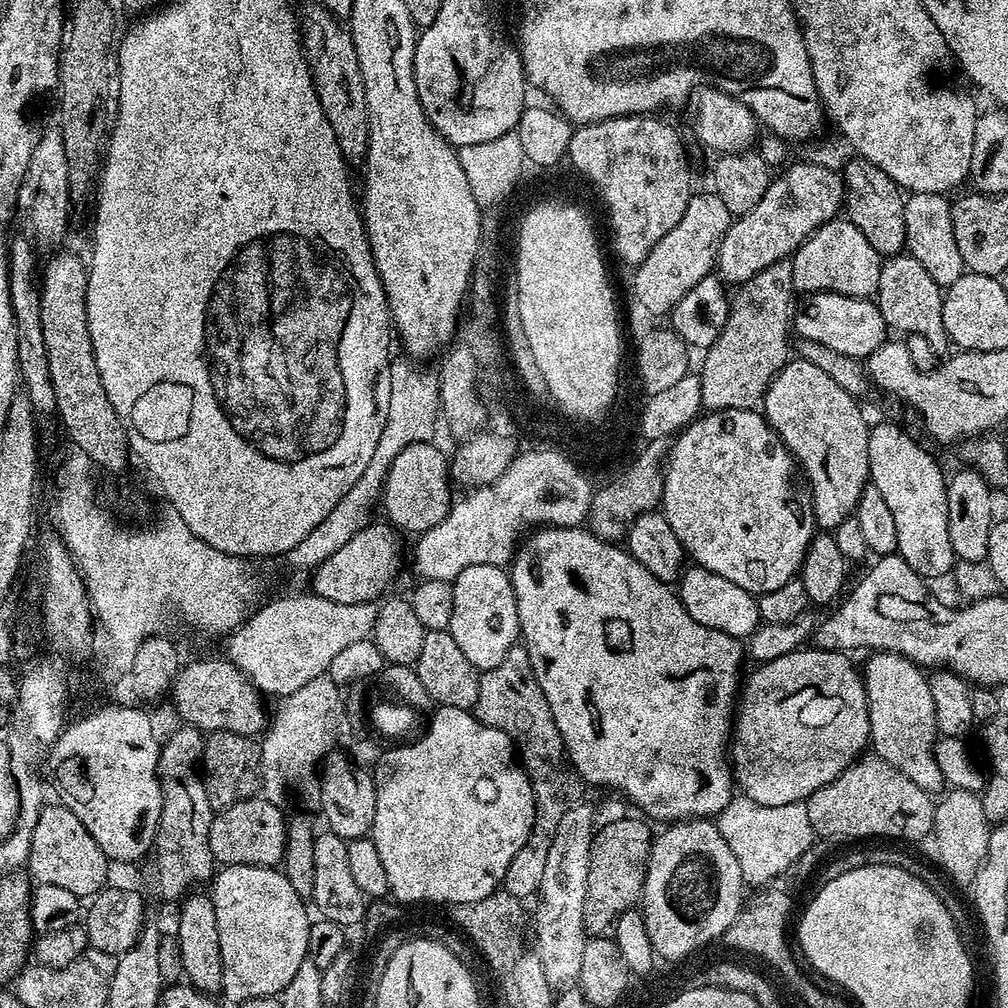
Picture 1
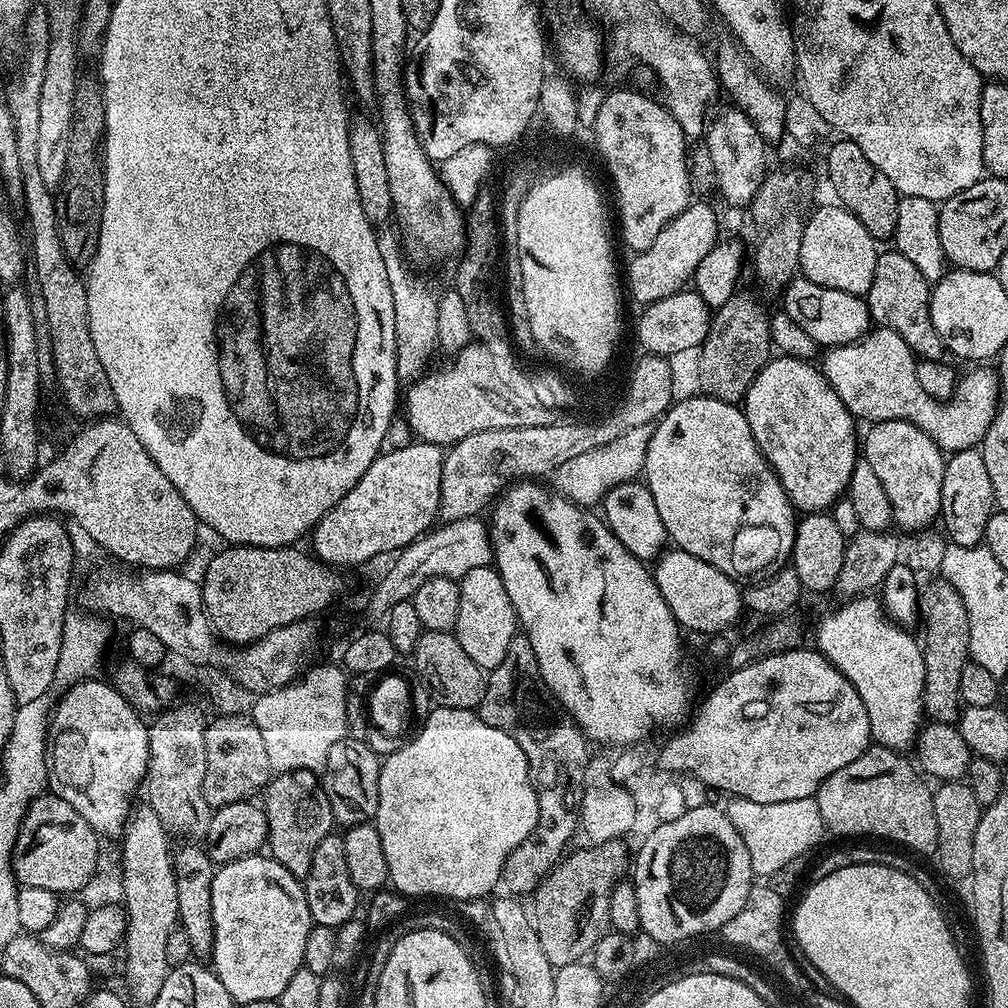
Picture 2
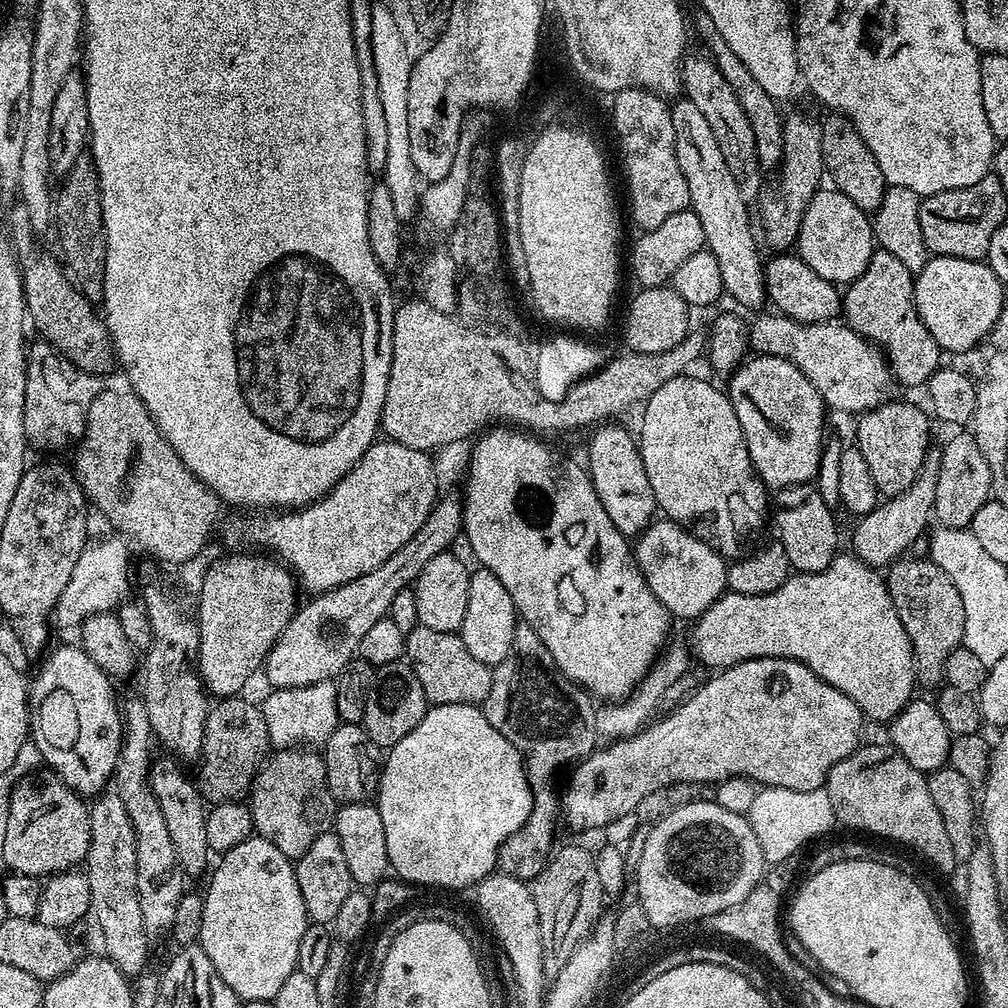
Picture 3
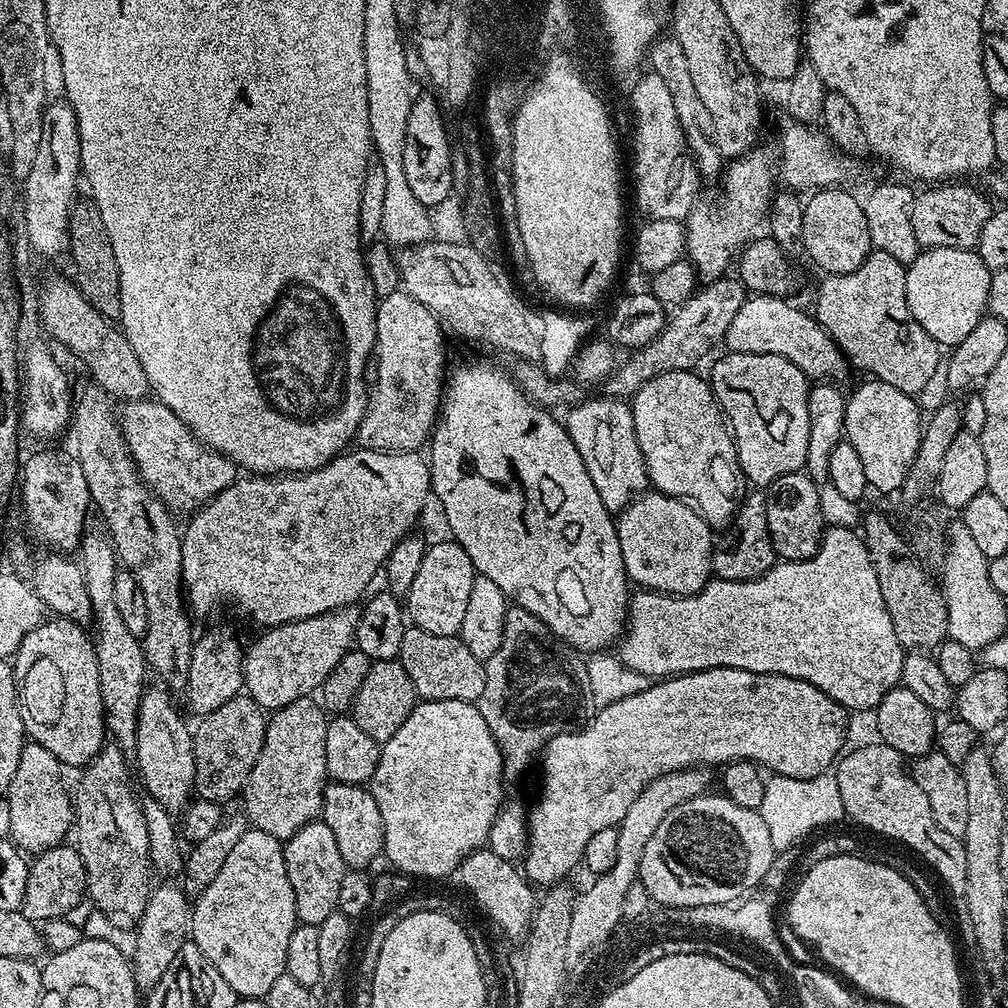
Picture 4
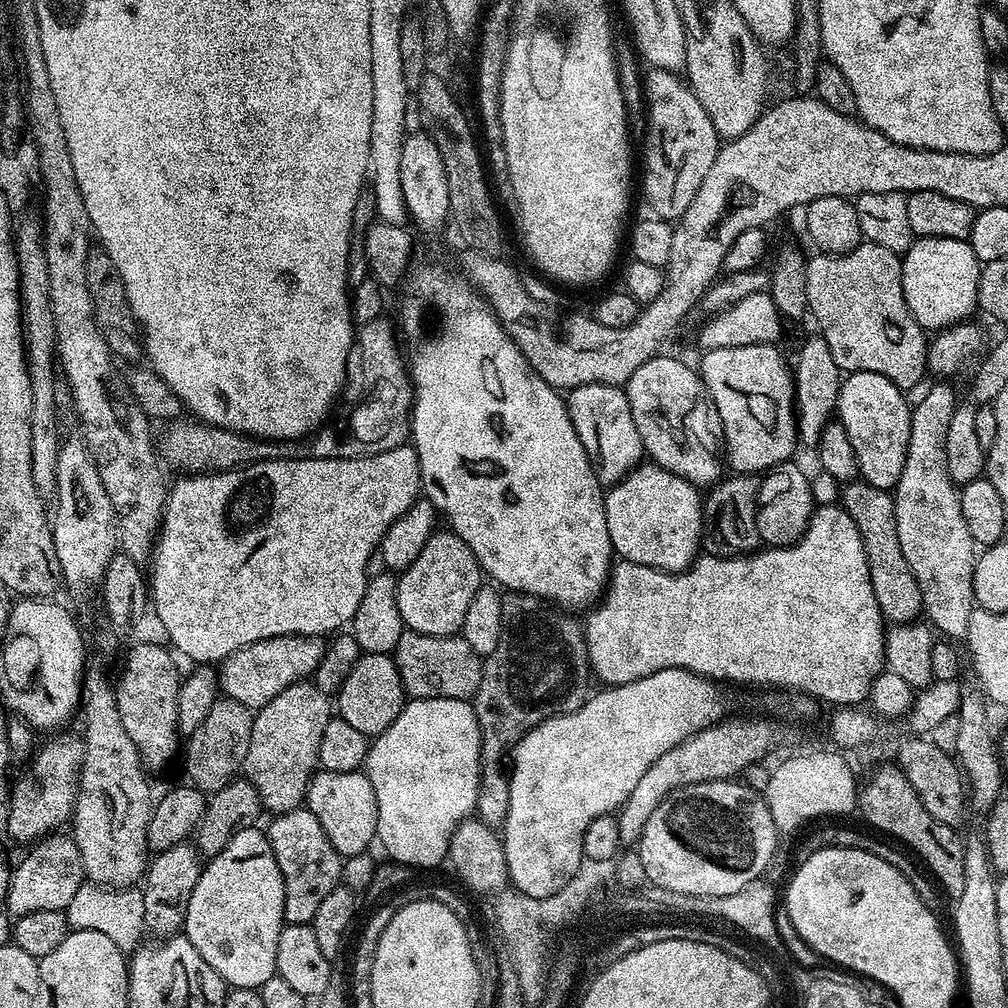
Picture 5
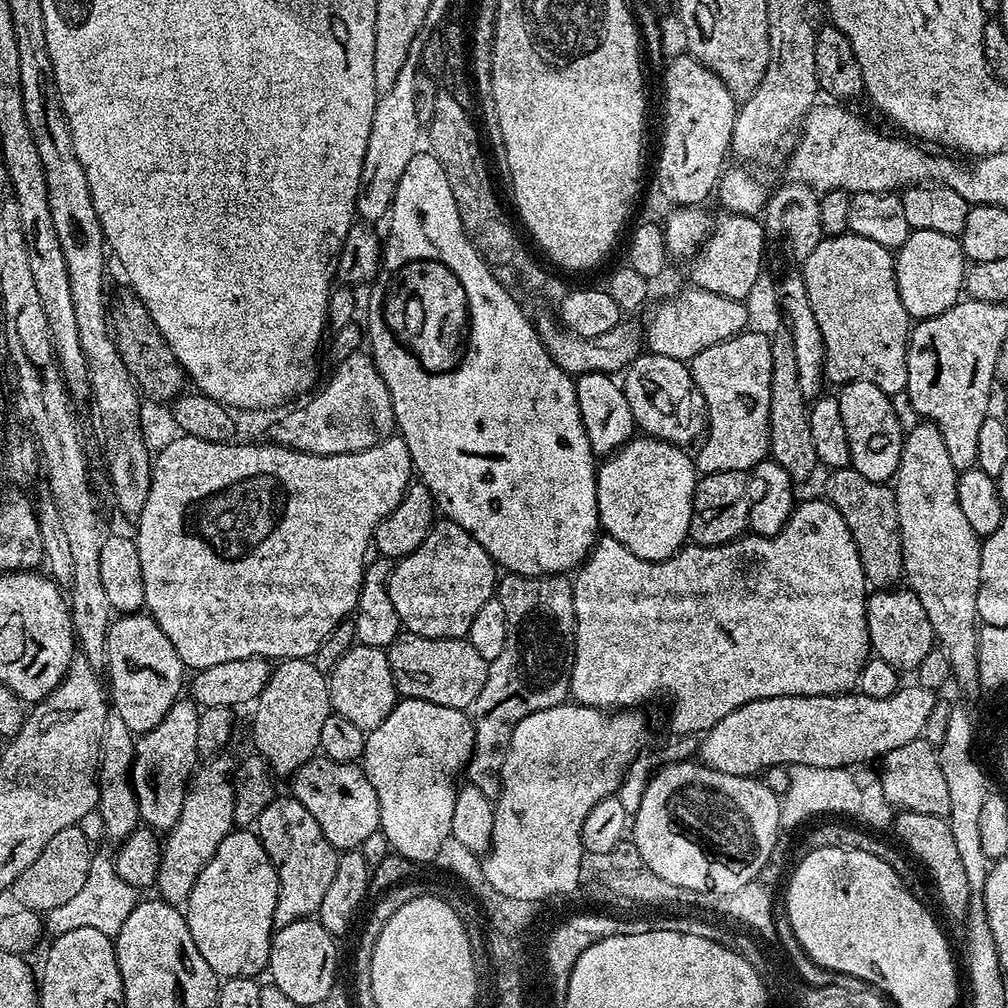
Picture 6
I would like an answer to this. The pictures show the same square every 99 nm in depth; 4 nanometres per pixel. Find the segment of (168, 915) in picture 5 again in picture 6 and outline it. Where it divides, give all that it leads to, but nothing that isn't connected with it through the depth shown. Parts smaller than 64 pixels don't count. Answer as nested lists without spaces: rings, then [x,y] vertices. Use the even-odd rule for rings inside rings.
[[[220,754],[209,759],[205,763],[208,765],[205,768],[203,765],[193,775],[188,790],[184,793],[182,814],[163,841],[160,853],[160,868],[156,871],[154,877],[154,888],[156,884],[157,890],[160,891],[157,892],[159,899],[165,900],[168,904],[187,905],[190,894],[194,892],[194,882],[198,878],[198,874],[204,869],[206,862],[210,862],[210,858],[214,858],[218,846],[227,838],[228,833],[233,831],[235,818],[234,764],[231,764],[226,757],[227,755]]]

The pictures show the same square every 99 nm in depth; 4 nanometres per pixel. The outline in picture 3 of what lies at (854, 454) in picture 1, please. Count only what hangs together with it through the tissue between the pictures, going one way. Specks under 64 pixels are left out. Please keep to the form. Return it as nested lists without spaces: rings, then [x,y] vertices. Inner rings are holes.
[[[753,355],[731,373],[729,384],[726,384],[728,396],[732,399],[734,414],[742,426],[746,450],[750,450],[750,462],[760,475],[760,481],[769,490],[790,488],[799,484],[812,484],[819,474],[822,450],[826,443],[824,436],[824,412],[826,405],[823,398],[814,390],[810,378],[798,366],[789,360],[777,356]]]

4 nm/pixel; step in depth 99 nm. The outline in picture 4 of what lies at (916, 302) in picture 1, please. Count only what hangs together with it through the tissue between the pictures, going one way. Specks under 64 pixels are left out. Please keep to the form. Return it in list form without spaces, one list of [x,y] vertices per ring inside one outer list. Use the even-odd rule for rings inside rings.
[[[873,250],[866,262],[858,266],[858,270],[850,270],[850,274],[841,276],[825,275],[823,279],[816,292],[814,315],[816,321],[834,338],[840,351],[851,363],[853,360],[862,371],[868,372],[864,374],[869,377],[902,390],[902,394],[919,397],[919,392],[941,371],[942,348],[934,338],[930,338],[930,334],[926,334],[926,330],[922,330],[922,326],[918,326],[914,314],[910,314],[910,306],[906,302],[905,265],[900,264],[898,258],[890,258],[890,254]]]

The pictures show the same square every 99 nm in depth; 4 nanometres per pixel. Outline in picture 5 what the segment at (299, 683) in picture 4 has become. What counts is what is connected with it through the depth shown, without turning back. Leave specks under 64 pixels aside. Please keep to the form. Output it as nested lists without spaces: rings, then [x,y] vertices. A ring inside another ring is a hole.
[[[279,636],[268,638],[262,642],[254,642],[242,650],[238,650],[233,656],[223,661],[218,672],[218,684],[223,695],[234,702],[242,702],[242,706],[250,709],[258,709],[266,706],[270,698],[282,694],[286,686],[294,686],[300,680],[307,680],[315,673],[318,662],[324,657],[326,644],[319,636]]]

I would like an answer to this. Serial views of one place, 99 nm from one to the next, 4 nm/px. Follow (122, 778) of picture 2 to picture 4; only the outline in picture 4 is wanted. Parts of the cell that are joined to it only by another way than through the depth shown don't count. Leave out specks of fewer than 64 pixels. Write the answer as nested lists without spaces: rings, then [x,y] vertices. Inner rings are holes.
[[[48,618],[32,630],[26,638],[22,638],[18,660],[28,664],[18,676],[16,701],[20,704],[20,713],[24,723],[27,739],[34,744],[41,744],[58,758],[61,765],[77,770],[83,769],[99,754],[106,743],[106,729],[104,727],[104,707],[102,694],[98,686],[98,662],[96,650],[81,625],[63,618]]]

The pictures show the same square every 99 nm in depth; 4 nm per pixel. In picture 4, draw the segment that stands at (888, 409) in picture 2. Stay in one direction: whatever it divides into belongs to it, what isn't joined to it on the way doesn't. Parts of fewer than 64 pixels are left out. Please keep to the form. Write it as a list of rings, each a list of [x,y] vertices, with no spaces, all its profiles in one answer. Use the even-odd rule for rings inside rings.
[[[752,294],[747,297],[742,306],[742,310],[738,310],[738,314],[734,314],[734,322],[730,322],[730,330],[726,330],[722,341],[723,347],[728,352],[745,352],[746,354],[778,354],[782,358],[786,358],[790,362],[794,362],[794,366],[798,366],[798,370],[802,370],[805,376],[816,382],[836,382],[839,376],[844,372],[844,364],[846,365],[846,357],[840,351],[840,347],[834,342],[834,338],[827,330],[816,321],[815,315],[803,312],[800,308],[792,305],[791,299],[783,296],[761,296]]]

